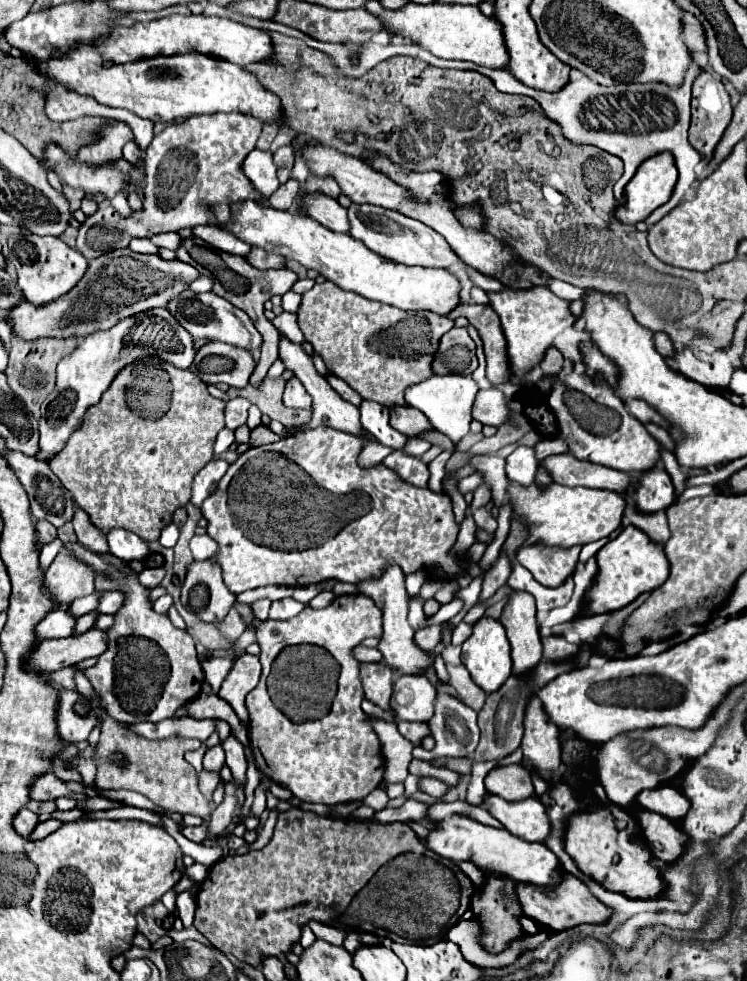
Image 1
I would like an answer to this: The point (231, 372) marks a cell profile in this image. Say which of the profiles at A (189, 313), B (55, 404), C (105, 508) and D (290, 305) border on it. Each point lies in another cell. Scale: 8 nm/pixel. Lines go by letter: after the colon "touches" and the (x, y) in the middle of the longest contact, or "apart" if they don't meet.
A: touches (232, 345)
B: touches (192, 359)
C: touches (198, 376)
D: apart

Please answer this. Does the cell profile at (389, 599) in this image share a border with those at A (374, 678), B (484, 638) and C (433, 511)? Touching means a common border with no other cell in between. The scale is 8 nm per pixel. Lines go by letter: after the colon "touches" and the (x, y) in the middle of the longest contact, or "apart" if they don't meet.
A: touches (389, 667)
B: apart
C: touches (384, 570)

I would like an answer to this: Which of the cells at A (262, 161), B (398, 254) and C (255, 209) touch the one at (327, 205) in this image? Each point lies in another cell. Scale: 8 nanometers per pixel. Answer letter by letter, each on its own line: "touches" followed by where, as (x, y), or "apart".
A: apart
B: touches (348, 220)
C: touches (321, 223)

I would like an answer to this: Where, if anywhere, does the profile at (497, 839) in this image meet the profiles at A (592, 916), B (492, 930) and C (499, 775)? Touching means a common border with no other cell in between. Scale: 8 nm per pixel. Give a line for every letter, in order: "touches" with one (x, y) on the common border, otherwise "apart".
A: touches (542, 886)
B: touches (503, 876)
C: apart

